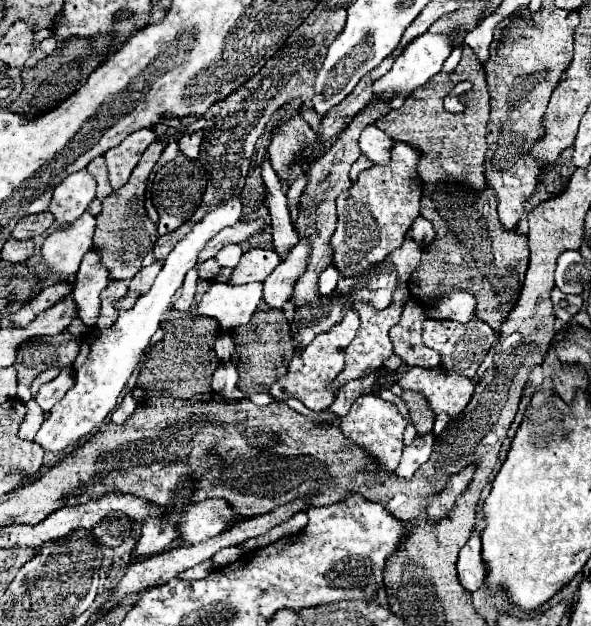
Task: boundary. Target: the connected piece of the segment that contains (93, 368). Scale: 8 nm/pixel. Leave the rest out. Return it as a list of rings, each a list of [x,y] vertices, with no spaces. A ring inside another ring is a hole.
[[[228,200],[222,206],[218,206],[216,210],[212,210],[210,214],[206,214],[168,254],[150,292],[146,296],[140,296],[132,308],[120,310],[120,316],[114,326],[96,328],[94,332],[90,332],[88,336],[84,336],[80,340],[80,352],[74,362],[74,386],[50,410],[50,416],[44,420],[42,428],[34,436],[34,442],[38,442],[46,452],[66,452],[66,448],[78,446],[84,436],[90,436],[94,432],[94,428],[100,426],[100,422],[118,404],[120,392],[124,390],[128,378],[140,364],[140,360],[150,344],[150,338],[160,328],[162,316],[170,306],[172,294],[180,288],[186,272],[196,266],[198,252],[204,248],[206,240],[212,238],[216,232],[220,232],[226,226],[236,224],[240,220],[240,212],[242,212],[240,200]],[[112,332],[116,334],[116,340],[106,340],[106,334],[112,334]]]

